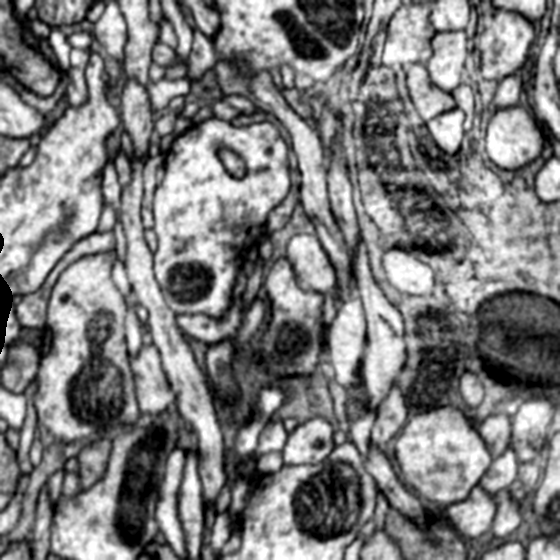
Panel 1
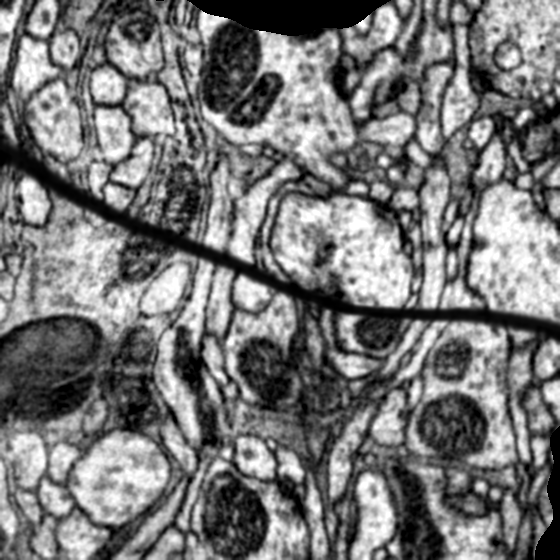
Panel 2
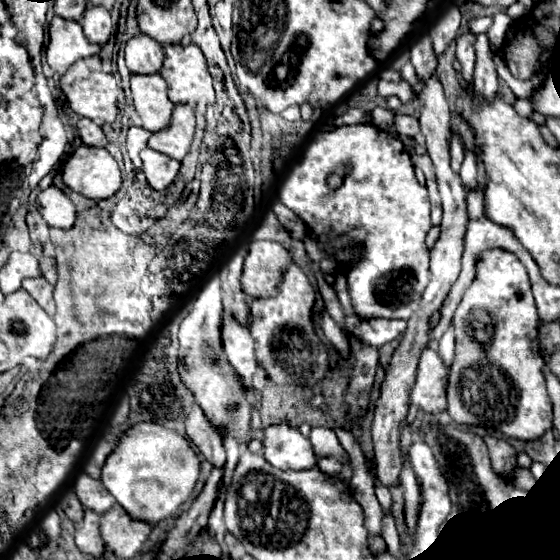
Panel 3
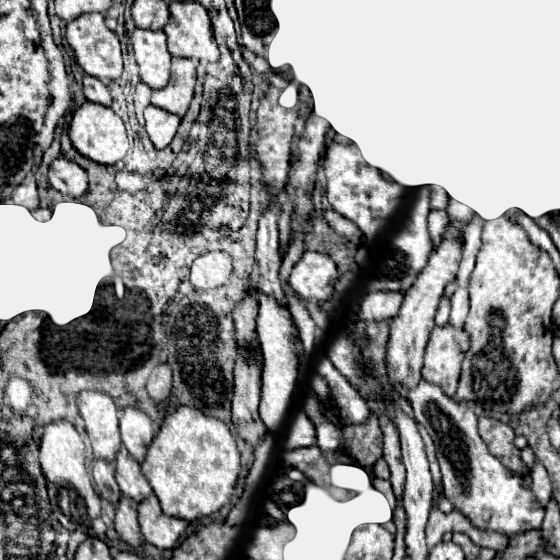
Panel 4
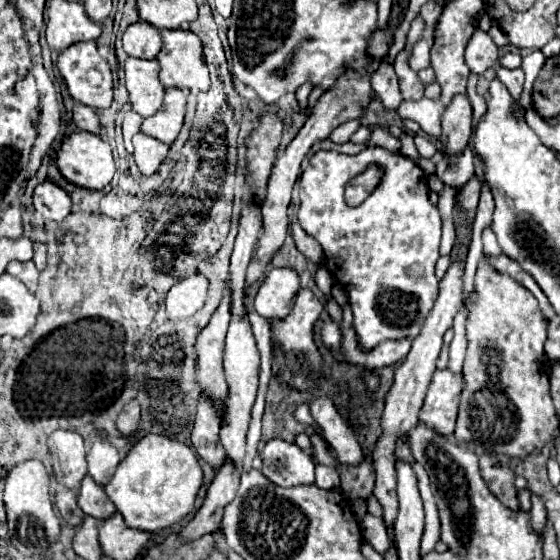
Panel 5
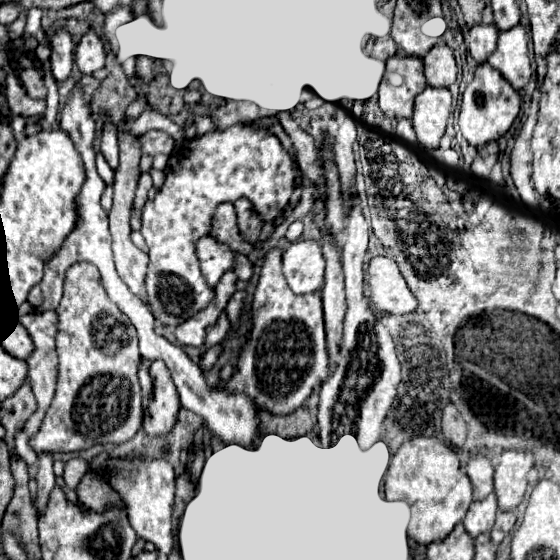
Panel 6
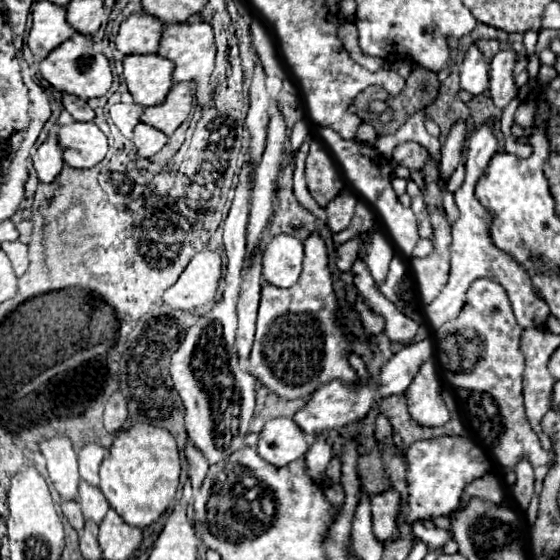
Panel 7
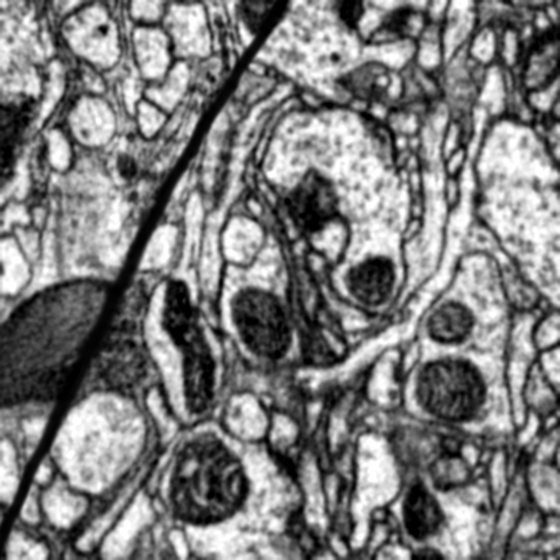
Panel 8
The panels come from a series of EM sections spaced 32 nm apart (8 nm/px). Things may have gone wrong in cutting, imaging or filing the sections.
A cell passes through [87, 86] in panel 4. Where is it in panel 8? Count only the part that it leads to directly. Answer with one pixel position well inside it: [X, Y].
[94, 84]

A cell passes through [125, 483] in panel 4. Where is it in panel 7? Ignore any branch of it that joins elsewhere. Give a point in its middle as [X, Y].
[93, 504]

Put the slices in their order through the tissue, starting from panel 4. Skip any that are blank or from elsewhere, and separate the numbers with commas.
4, 5, 1, 3, 2, 8, 6, 7

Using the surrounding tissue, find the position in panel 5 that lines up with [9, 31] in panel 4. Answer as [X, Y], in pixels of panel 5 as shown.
[1, 60]

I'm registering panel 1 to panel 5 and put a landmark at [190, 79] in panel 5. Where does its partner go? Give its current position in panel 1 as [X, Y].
[402, 54]

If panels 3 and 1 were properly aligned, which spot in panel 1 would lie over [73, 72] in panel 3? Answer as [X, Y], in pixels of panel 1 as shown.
[520, 24]

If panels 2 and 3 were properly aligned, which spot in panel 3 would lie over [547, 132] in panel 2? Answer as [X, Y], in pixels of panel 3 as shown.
[530, 41]

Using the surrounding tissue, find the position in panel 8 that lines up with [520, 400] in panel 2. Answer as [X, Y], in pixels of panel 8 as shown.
[521, 368]

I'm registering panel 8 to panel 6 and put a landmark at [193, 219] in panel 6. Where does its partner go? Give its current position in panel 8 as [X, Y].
[357, 196]

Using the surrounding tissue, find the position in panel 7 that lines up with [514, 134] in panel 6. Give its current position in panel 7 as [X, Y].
[44, 89]

